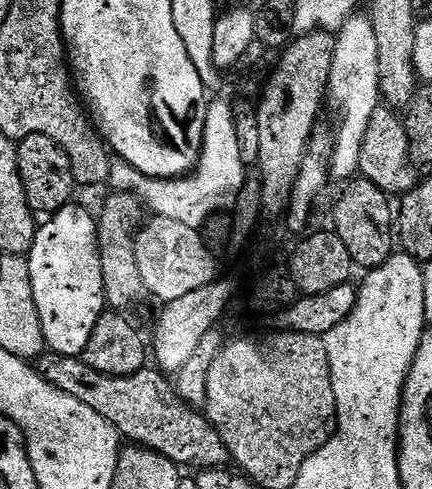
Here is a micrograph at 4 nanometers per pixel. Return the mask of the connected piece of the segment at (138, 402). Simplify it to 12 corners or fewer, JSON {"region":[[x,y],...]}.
{"region":[[48,354],[38,371],[125,441],[224,470],[216,427],[146,366],[107,376]]}

